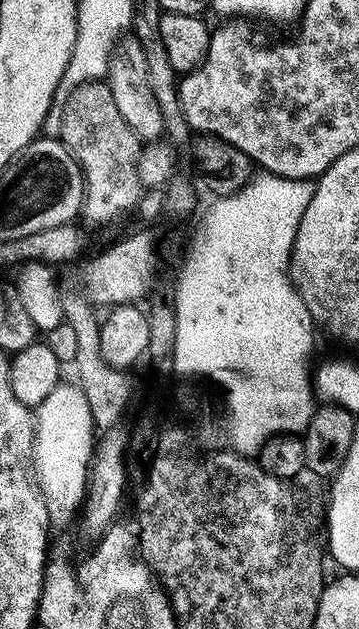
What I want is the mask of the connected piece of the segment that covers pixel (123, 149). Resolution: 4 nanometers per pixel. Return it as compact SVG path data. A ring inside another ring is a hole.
M104 80L87 82L71 95L71 99L67 99L59 139L77 160L85 177L85 201L80 211L82 218L86 217L93 225L109 225L136 210L143 192L137 170L137 157L143 145L131 127L127 127L123 115L119 115L115 95L111 95Z

